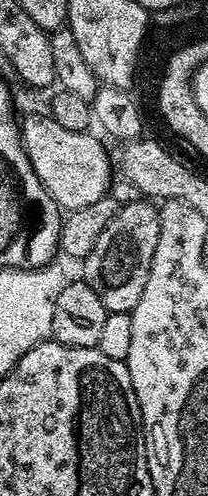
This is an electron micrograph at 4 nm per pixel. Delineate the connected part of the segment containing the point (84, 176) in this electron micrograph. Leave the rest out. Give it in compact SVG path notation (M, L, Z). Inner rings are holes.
M52 116L24 118L20 126L21 139L25 142L25 150L31 159L33 169L49 194L57 200L62 210L72 211L79 207L87 207L91 203L99 203L110 192L109 189L109 153L92 137L92 132L67 131L53 121Z

